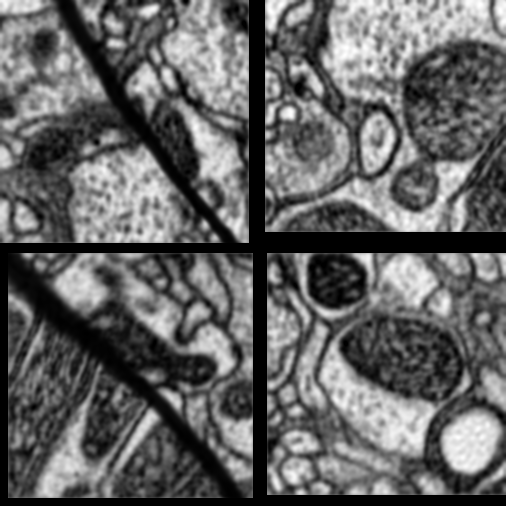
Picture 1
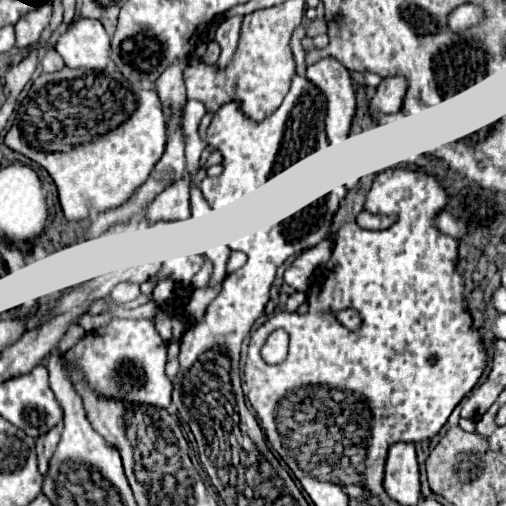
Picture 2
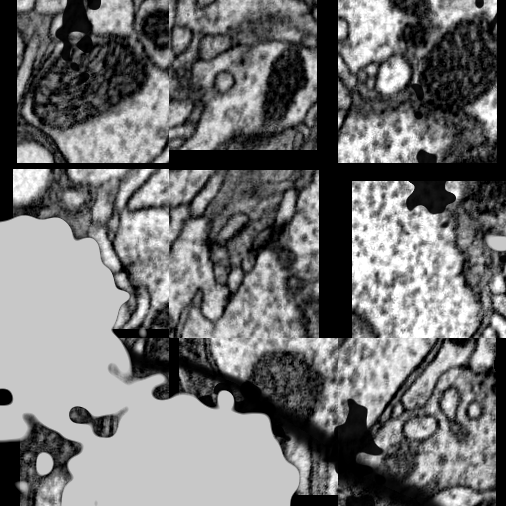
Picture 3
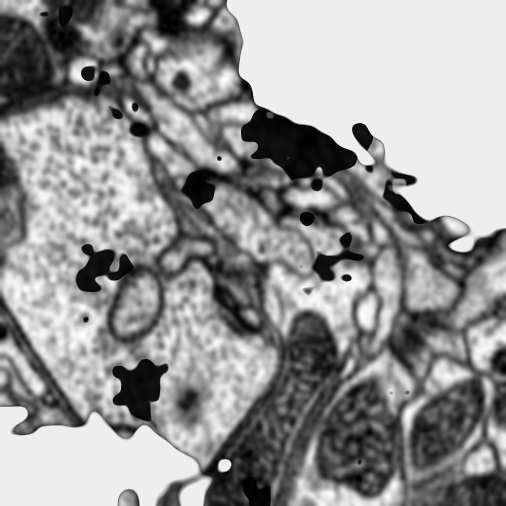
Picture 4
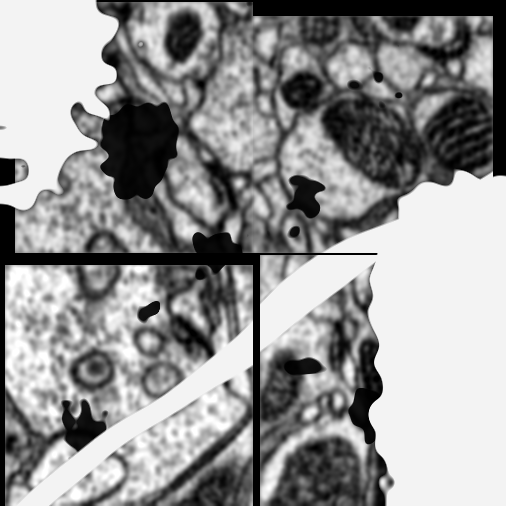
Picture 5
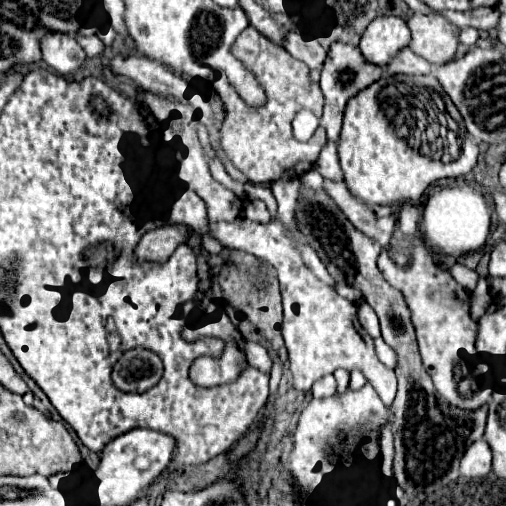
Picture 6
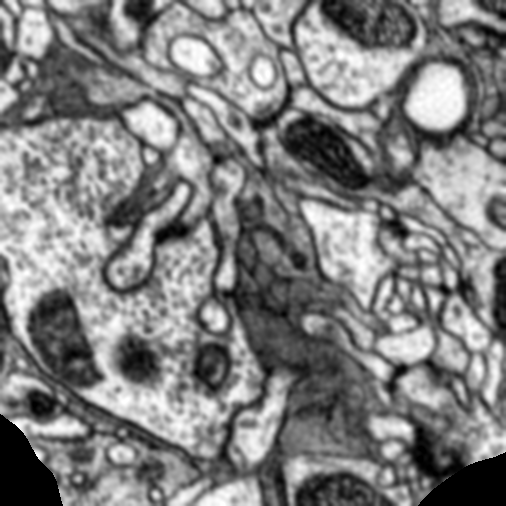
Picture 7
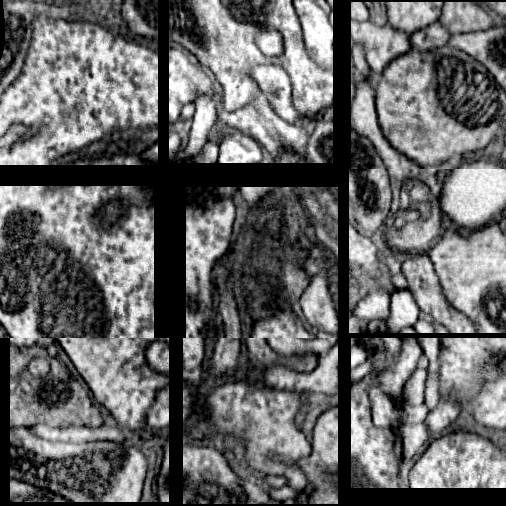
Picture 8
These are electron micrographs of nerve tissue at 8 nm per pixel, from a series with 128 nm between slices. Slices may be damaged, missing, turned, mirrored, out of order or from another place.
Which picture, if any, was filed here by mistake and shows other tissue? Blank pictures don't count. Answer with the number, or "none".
none

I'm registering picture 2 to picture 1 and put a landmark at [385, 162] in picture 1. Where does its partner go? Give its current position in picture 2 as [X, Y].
[389, 487]

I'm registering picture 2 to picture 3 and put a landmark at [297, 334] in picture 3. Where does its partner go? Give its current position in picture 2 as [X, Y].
[363, 364]

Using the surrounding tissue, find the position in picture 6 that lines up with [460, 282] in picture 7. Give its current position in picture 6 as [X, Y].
[393, 403]

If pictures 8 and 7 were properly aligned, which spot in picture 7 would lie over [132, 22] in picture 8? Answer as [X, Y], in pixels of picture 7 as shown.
[69, 98]

